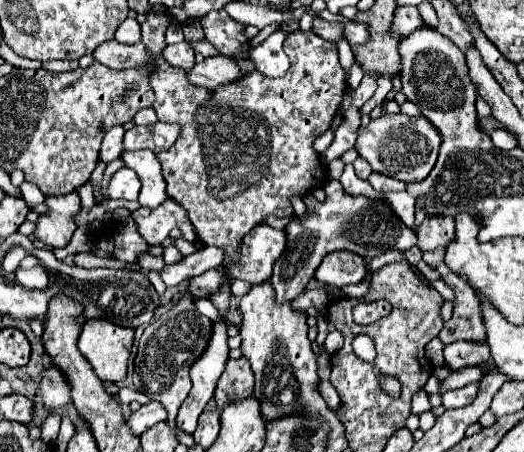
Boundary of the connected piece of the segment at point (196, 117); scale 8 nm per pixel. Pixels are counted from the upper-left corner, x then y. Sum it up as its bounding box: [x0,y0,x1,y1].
[151,31,347,433]

